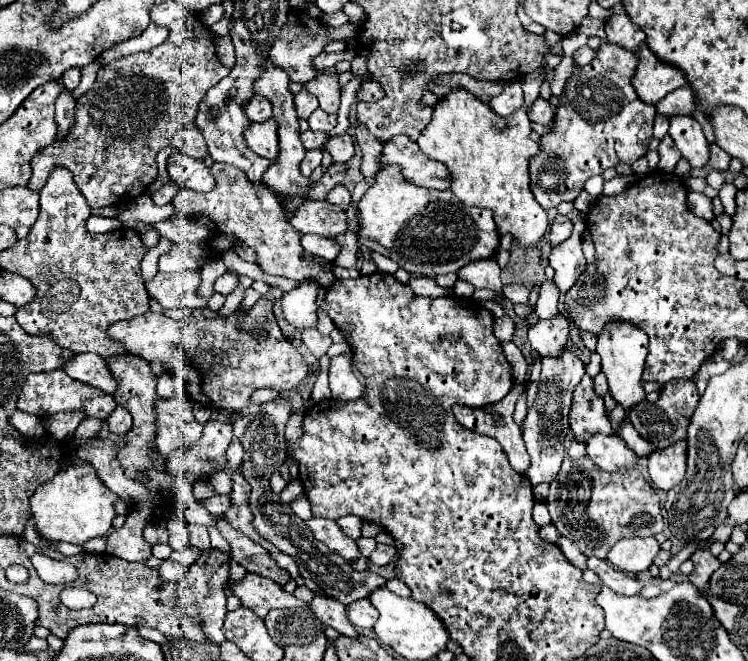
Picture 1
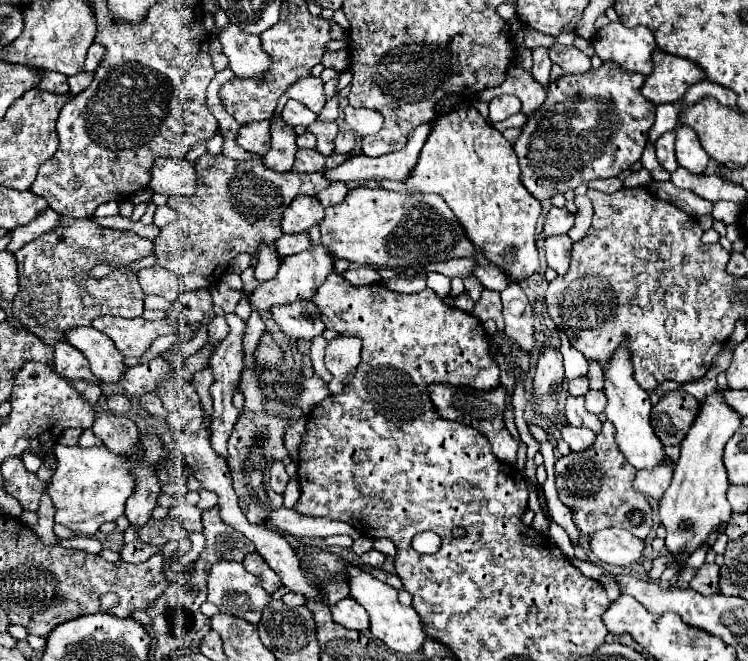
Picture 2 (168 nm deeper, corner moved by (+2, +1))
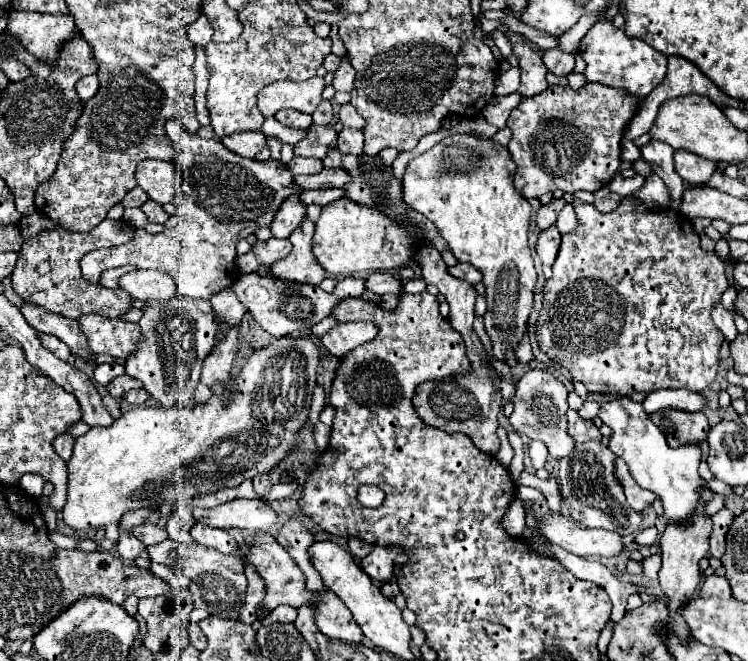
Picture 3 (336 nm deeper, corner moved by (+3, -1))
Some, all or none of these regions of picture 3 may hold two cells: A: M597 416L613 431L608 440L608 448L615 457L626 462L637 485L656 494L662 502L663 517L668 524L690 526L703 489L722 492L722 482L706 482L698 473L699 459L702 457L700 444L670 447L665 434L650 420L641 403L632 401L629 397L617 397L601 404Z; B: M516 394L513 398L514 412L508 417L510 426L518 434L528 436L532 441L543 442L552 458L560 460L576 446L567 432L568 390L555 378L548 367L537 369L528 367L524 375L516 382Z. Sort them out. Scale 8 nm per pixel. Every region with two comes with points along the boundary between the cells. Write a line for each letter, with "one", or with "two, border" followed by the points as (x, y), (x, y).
A: one
B: one

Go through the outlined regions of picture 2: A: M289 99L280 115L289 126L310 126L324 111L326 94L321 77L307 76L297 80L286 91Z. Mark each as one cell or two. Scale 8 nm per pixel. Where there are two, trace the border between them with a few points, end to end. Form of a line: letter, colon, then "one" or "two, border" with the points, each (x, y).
A: two, border (290, 99), (296, 99), (304, 103), (316, 115)

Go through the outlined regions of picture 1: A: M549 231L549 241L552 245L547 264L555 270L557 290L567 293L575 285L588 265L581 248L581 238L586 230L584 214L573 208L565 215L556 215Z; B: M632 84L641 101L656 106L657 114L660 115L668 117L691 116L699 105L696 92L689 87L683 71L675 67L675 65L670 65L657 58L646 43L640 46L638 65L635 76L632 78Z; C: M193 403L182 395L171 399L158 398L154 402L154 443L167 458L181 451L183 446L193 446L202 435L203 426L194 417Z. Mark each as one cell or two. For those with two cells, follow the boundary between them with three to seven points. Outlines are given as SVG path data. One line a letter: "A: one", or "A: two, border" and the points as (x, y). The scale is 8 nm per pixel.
A: two, border (568, 215), (573, 224), (570, 235), (552, 246)
B: two, border (688, 84), (684, 84), (667, 93), (656, 105)
C: one

